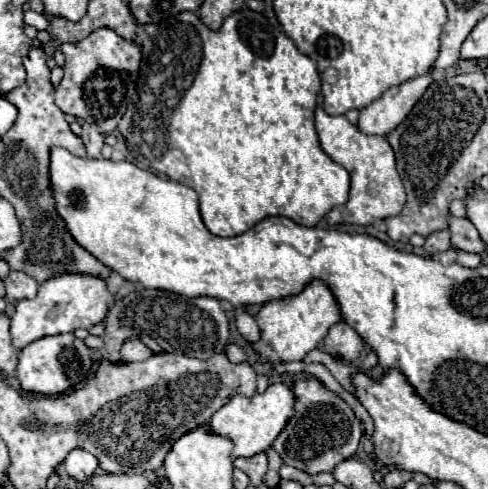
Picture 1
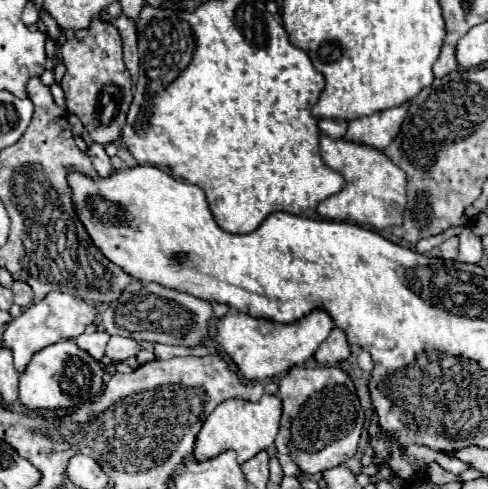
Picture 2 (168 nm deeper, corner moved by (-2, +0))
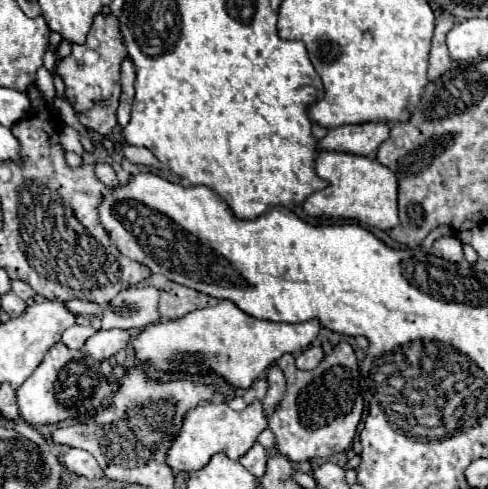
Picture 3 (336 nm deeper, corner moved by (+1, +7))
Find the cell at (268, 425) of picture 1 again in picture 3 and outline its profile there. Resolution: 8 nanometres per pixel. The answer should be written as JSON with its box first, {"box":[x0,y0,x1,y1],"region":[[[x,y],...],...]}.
{"box":[167,403,267,471],"region":[[[205,403],[187,411],[183,427],[173,439],[167,451],[167,465],[173,471],[197,471],[209,463],[215,453],[225,453],[231,459],[239,459],[255,443],[257,435],[267,427],[267,417],[261,403],[251,403],[243,411],[233,411],[227,403]]]}

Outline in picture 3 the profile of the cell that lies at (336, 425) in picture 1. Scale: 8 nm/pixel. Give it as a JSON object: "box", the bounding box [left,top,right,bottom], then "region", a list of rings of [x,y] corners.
{"box":[267,341,363,461],"region":[[[339,341],[313,371],[295,369],[293,355],[289,353],[285,353],[277,365],[285,373],[287,393],[277,411],[267,417],[267,429],[273,431],[279,453],[291,461],[309,461],[349,449],[363,415],[359,365],[353,347],[347,341]]]}

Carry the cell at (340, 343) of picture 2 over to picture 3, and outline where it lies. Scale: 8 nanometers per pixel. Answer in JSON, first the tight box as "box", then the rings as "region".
{"box":[295,347,325,371],"region":[[[309,347],[307,351],[303,351],[303,353],[299,353],[295,357],[295,365],[301,371],[311,371],[311,369],[315,369],[319,365],[319,361],[323,359],[323,355],[325,353],[323,353],[321,347]]]}

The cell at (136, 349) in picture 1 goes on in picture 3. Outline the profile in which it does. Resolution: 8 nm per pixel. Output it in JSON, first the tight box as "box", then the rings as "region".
{"box":[83,329,131,361],"region":[[[101,329],[97,331],[95,335],[91,335],[85,345],[83,345],[83,351],[95,359],[95,361],[105,361],[105,359],[111,359],[117,351],[125,349],[131,341],[131,335],[123,329]]]}

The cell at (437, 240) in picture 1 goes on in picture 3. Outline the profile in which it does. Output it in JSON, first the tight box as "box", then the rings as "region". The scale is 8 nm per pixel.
{"box":[431,237,463,263],"region":[[[455,237],[437,239],[431,247],[431,253],[435,257],[441,257],[441,259],[447,259],[453,263],[463,263],[463,247],[461,247],[459,239],[455,239]]]}

